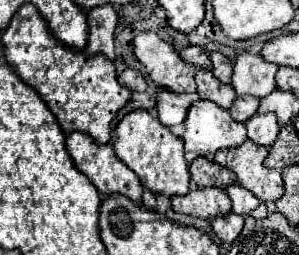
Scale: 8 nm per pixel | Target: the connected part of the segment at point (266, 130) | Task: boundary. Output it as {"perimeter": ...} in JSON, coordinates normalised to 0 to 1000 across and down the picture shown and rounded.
{"perimeter":[[[853,447],[819,478],[833,549],[846,549],[866,573],[900,580],[933,525],[933,494],[920,478],[920,447]]]}

